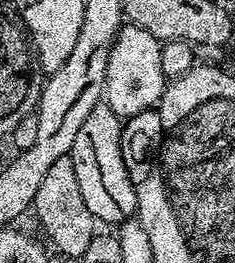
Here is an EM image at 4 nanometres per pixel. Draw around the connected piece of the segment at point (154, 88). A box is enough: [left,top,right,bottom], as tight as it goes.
[104,22,166,120]

